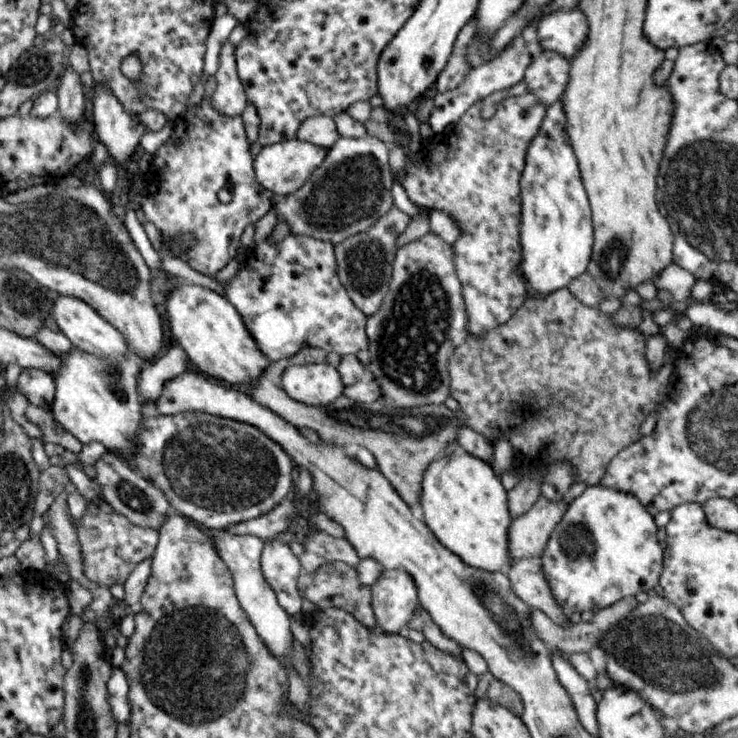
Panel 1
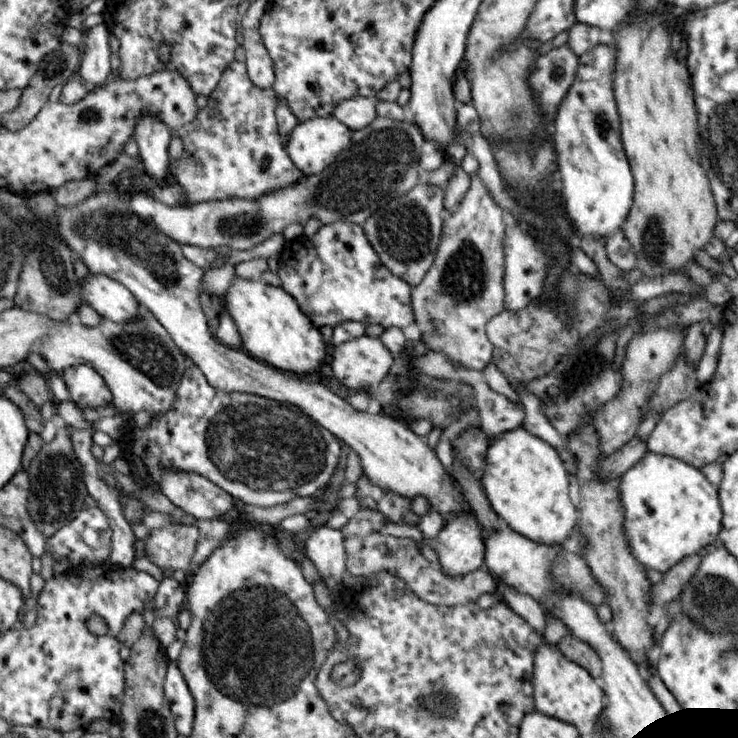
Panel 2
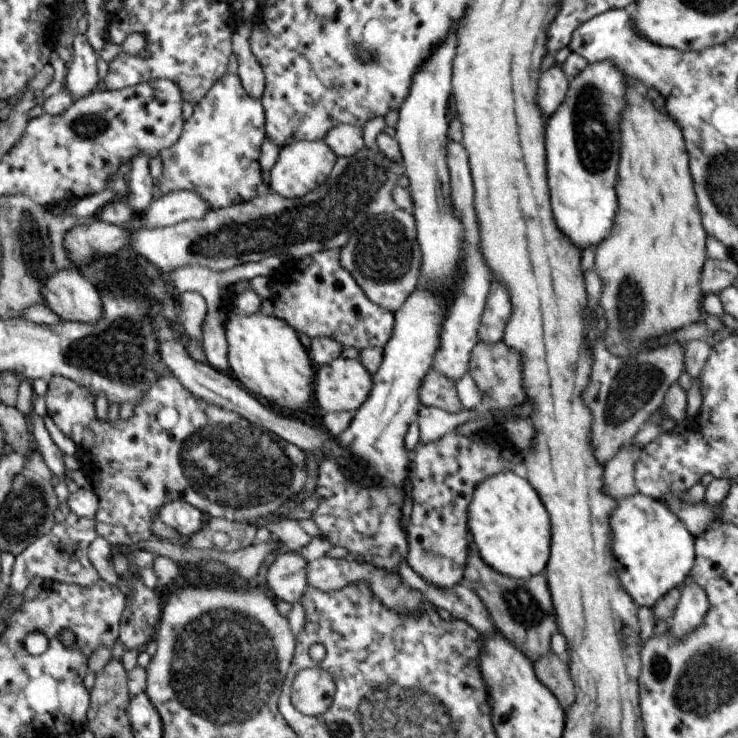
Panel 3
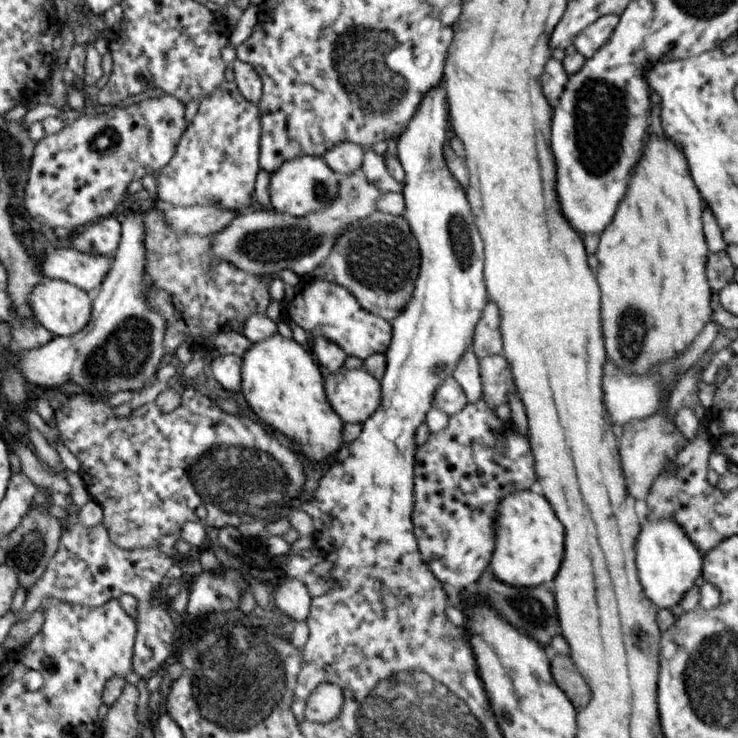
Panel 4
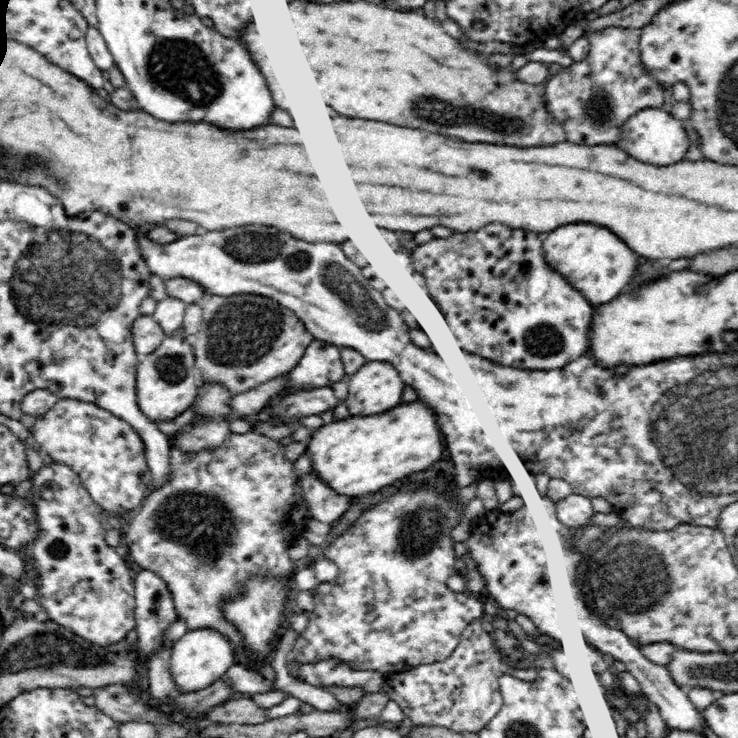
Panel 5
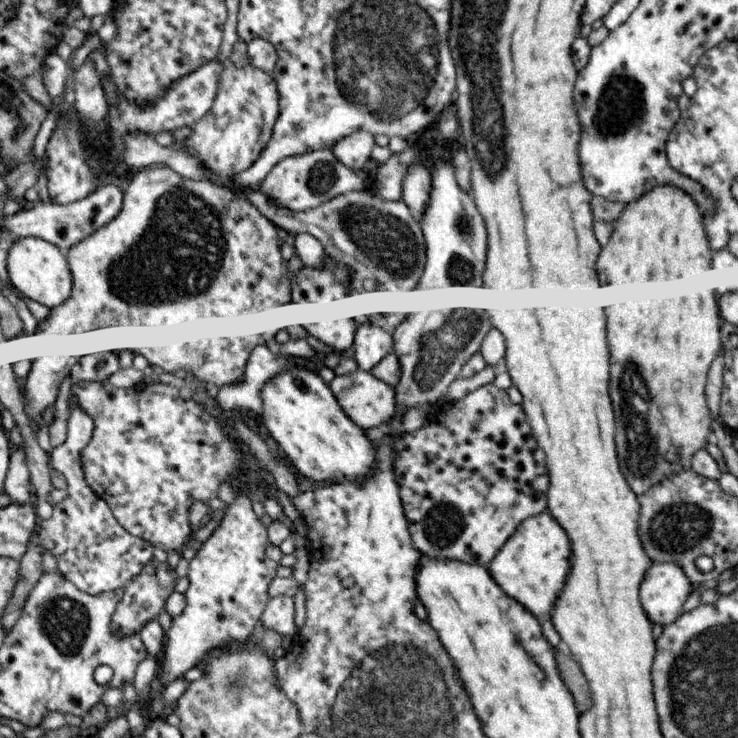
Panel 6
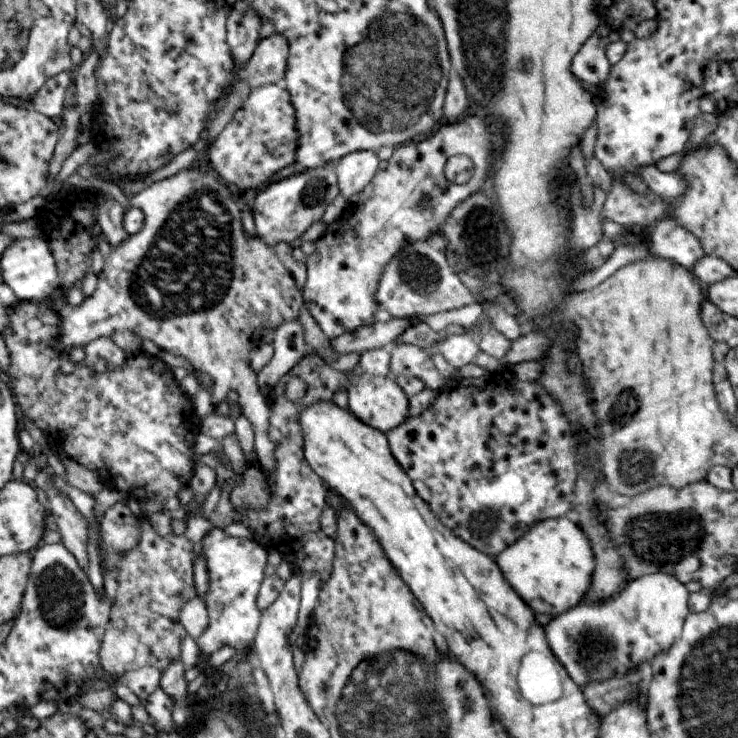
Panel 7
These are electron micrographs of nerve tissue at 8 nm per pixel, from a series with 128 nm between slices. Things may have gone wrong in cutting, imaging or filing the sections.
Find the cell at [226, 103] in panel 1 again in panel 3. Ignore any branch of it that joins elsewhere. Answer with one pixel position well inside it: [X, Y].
[250, 71]

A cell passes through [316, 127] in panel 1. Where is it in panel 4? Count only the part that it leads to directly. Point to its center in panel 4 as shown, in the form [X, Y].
[346, 159]

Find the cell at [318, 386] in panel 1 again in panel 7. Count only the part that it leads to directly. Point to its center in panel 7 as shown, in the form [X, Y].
[379, 402]

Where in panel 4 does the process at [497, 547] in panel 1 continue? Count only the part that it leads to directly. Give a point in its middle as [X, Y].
[529, 540]

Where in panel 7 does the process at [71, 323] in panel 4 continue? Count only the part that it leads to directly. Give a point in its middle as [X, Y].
[29, 266]

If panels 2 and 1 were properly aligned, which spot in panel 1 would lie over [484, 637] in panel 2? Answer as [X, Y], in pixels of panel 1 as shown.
[424, 670]

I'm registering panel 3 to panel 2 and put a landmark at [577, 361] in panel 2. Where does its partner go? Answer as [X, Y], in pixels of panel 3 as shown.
[552, 389]

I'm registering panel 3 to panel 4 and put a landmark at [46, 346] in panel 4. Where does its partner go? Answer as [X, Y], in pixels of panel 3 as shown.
[44, 328]

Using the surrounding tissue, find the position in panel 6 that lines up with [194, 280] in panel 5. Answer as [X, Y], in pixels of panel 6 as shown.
[416, 177]

